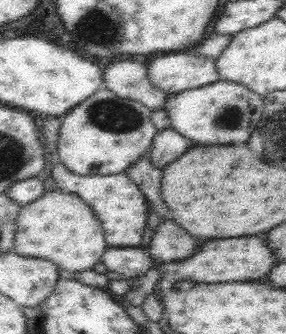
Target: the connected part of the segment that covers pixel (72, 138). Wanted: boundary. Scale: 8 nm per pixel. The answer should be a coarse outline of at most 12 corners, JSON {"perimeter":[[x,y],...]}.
{"perimeter":[[104,87],[62,117],[59,161],[125,172],[157,133],[143,103]]}

